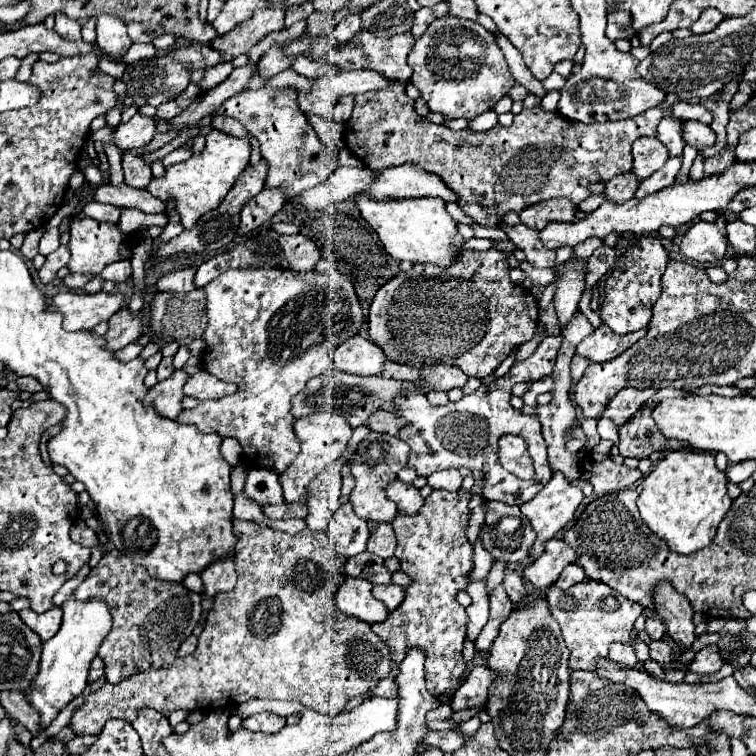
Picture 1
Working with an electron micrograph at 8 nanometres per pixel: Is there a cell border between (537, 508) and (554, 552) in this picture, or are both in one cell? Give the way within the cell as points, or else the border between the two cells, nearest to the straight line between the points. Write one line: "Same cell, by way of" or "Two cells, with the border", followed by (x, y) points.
Two cells, with the border (535, 559), (539, 558), (539, 556), (541, 556), (541, 554), (545, 552), (546, 543), (549, 540), (555, 538)

